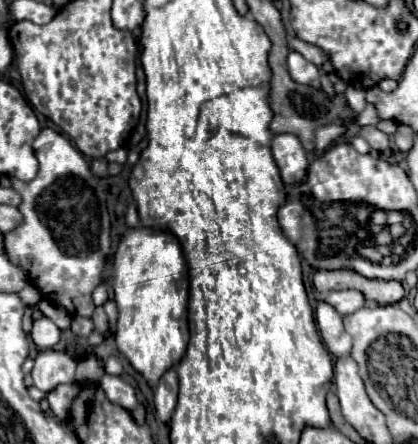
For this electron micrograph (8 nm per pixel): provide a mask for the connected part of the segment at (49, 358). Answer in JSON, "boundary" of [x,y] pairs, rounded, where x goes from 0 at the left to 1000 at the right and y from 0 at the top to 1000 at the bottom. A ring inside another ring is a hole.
{"boundary":[[[98,788],[84,806],[84,829],[74,847],[79,865],[112,887],[132,869],[179,856],[179,811],[156,793]]]}

